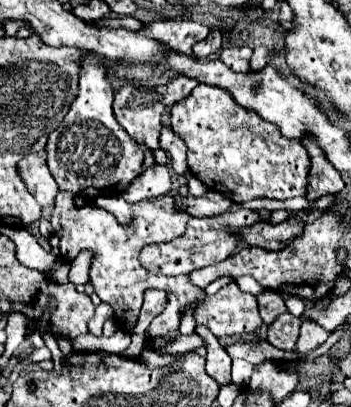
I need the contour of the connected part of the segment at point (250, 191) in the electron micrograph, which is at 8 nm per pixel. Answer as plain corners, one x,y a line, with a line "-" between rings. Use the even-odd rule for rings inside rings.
197,85
185,99
173,105
171,127
189,149
189,171
211,191
219,191
235,203
261,197
285,200
307,195
311,163
305,147
281,137
275,125
239,107
227,91
211,85

